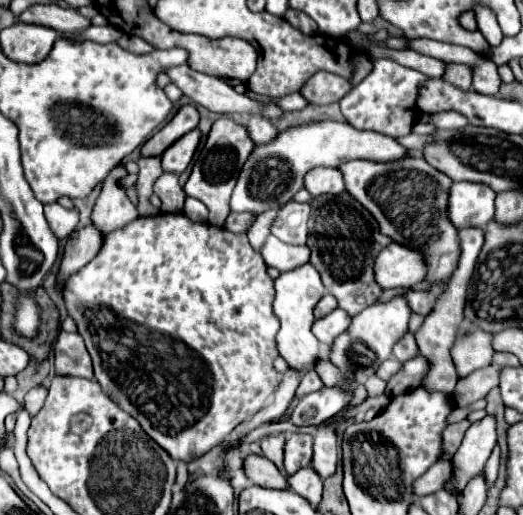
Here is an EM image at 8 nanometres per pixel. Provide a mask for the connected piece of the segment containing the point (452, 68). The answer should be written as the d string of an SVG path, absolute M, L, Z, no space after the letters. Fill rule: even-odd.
M449 63L445 65L445 73L443 79L451 85L455 85L461 91L469 91L471 89L471 67L463 64ZM451 75L451 77L449 77ZM455 79L455 81L453 81Z

